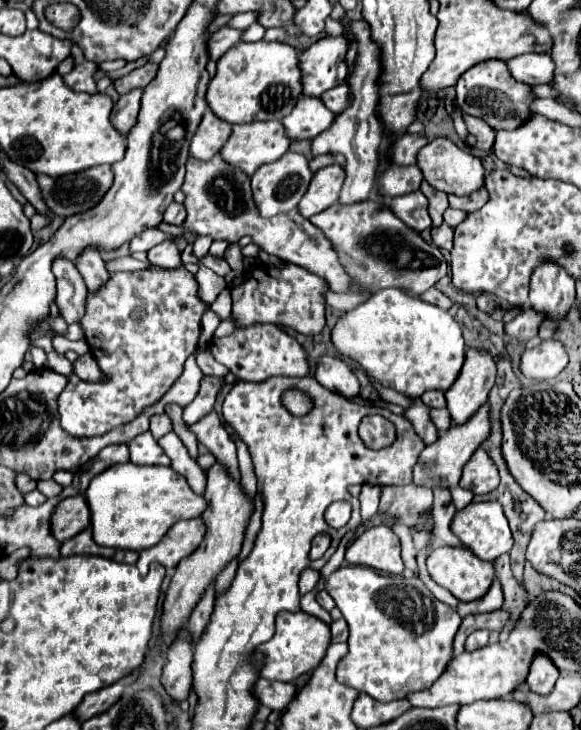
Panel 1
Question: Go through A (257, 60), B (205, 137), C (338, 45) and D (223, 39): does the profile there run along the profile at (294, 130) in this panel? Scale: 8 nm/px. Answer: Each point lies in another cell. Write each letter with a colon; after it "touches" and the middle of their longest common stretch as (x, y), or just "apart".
A: touches (293, 107)
B: apart
C: touches (311, 96)
D: apart

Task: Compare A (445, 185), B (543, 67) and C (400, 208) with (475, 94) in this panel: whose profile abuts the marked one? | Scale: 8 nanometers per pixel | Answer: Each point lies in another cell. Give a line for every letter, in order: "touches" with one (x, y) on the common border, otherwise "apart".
A: apart
B: touches (514, 77)
C: apart

